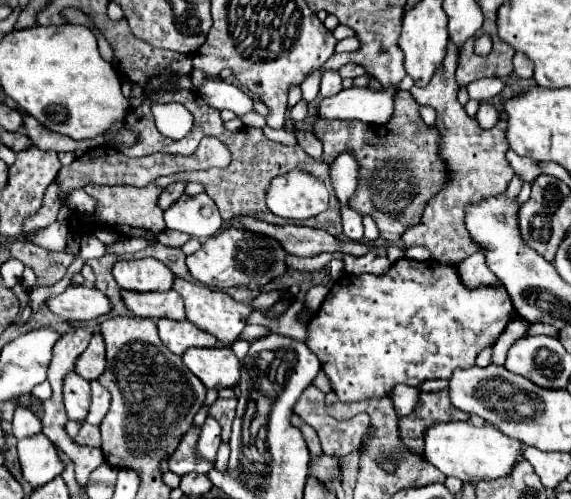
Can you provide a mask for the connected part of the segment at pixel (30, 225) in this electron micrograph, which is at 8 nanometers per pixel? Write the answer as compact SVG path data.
M52 183L44 193L44 203L42 203L40 211L34 217L26 219L24 233L28 233L30 229L36 229L36 227L40 227L40 229L48 227L56 221L56 215L58 215L58 209L60 209L60 203L56 201L56 197L58 197L58 187Z

